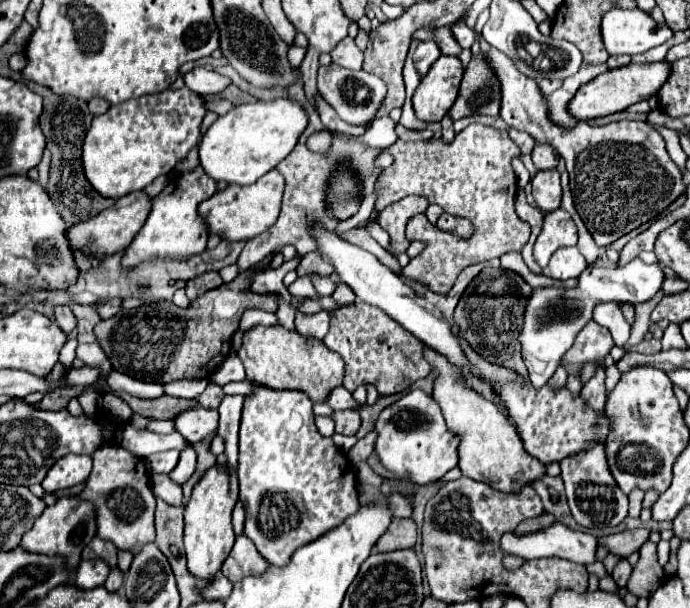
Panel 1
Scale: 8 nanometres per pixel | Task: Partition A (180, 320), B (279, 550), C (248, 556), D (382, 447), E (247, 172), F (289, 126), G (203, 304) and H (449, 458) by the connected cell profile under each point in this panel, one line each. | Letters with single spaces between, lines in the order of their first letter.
A G
B
C
D H
E F

